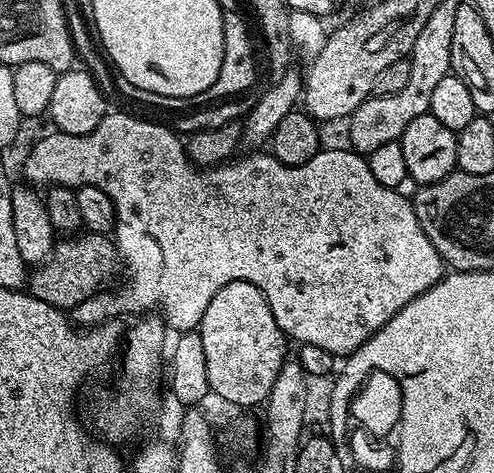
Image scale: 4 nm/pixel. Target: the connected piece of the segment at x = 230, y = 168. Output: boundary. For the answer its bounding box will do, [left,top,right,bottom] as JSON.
[24,114,446,357]

